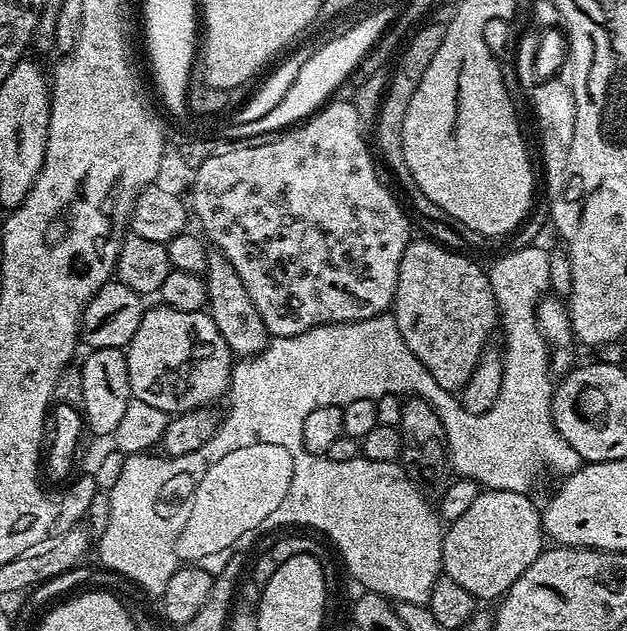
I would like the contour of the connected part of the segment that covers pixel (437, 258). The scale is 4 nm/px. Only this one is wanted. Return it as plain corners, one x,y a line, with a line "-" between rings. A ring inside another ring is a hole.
419,238
412,239
401,258
393,315
401,330
401,338
405,338
405,346
409,346
409,350
417,354
421,366
437,378
437,386
452,393
462,390
469,382
477,362
488,351
487,339
499,322
498,304
486,269
457,252

